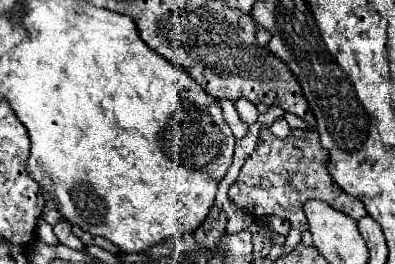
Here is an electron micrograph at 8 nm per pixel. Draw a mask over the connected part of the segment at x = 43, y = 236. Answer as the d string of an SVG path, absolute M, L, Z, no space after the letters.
M42 217L38 219L36 233L38 233L40 241L44 241L44 243L48 243L48 245L56 245L56 243L58 243L58 239L56 239L56 235L54 235L54 231L52 231L52 225L50 225L48 221L44 221Z

